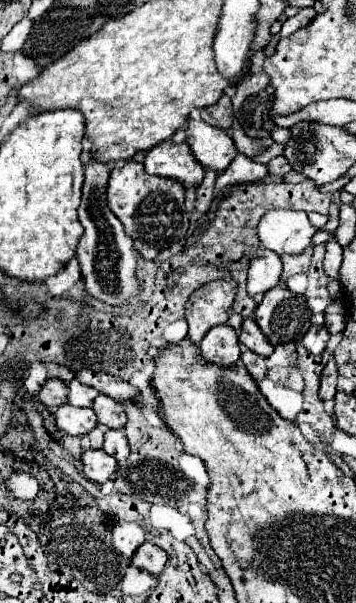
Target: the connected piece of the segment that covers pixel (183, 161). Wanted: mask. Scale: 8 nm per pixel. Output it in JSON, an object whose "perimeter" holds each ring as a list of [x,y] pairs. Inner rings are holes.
{"perimeter":[[[172,140],[160,142],[146,152],[144,170],[148,174],[182,180],[186,188],[190,188],[192,184],[198,186],[204,178],[204,168],[192,156],[190,146],[186,142],[174,144]]]}

